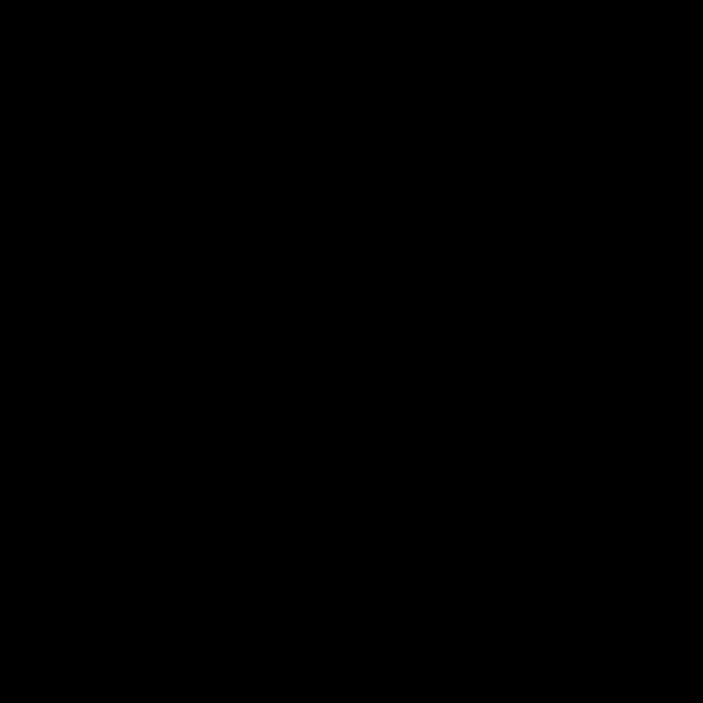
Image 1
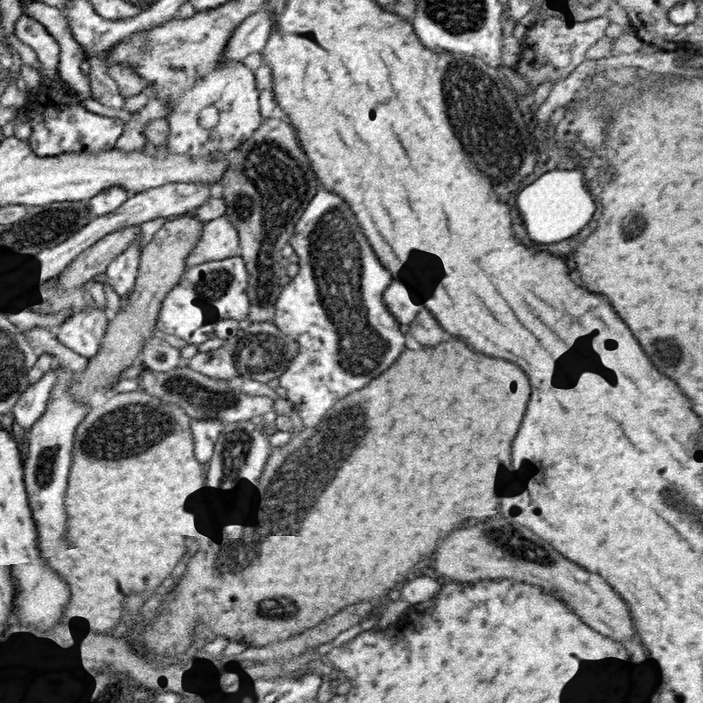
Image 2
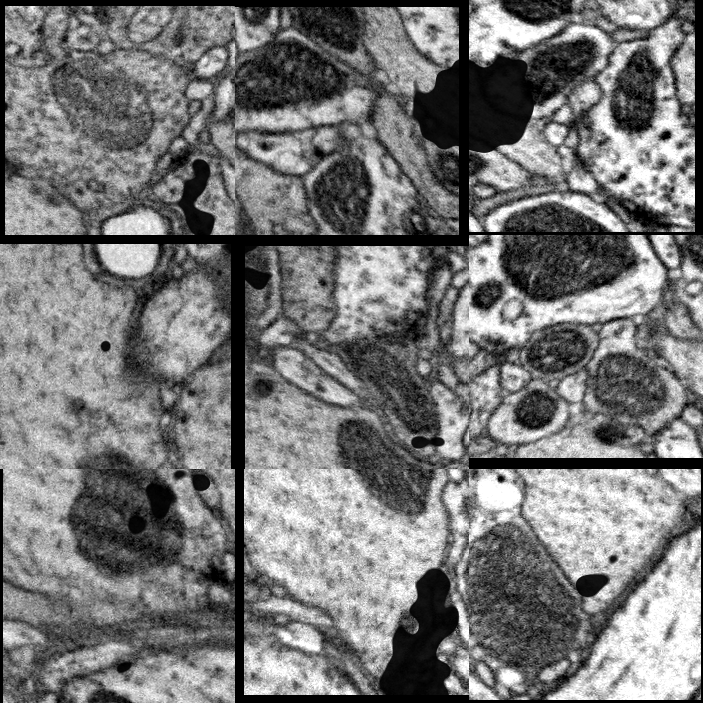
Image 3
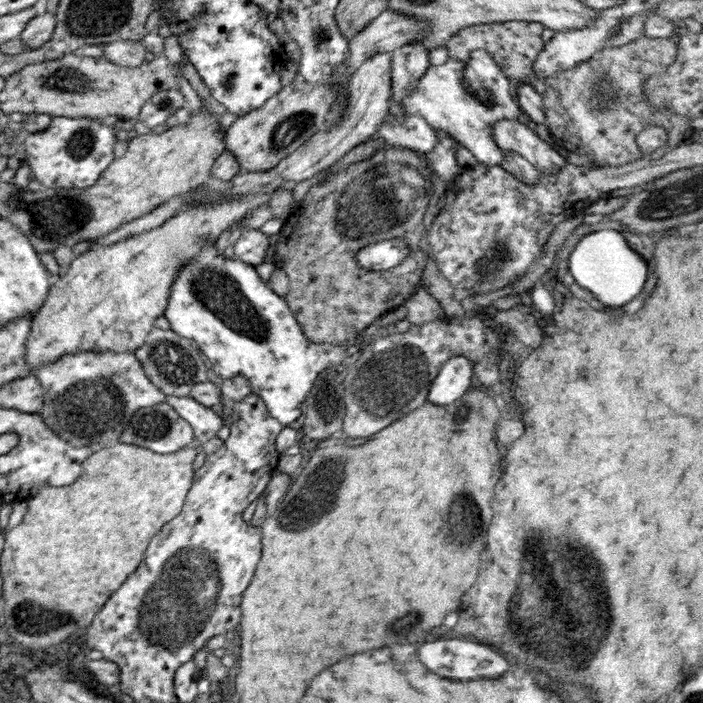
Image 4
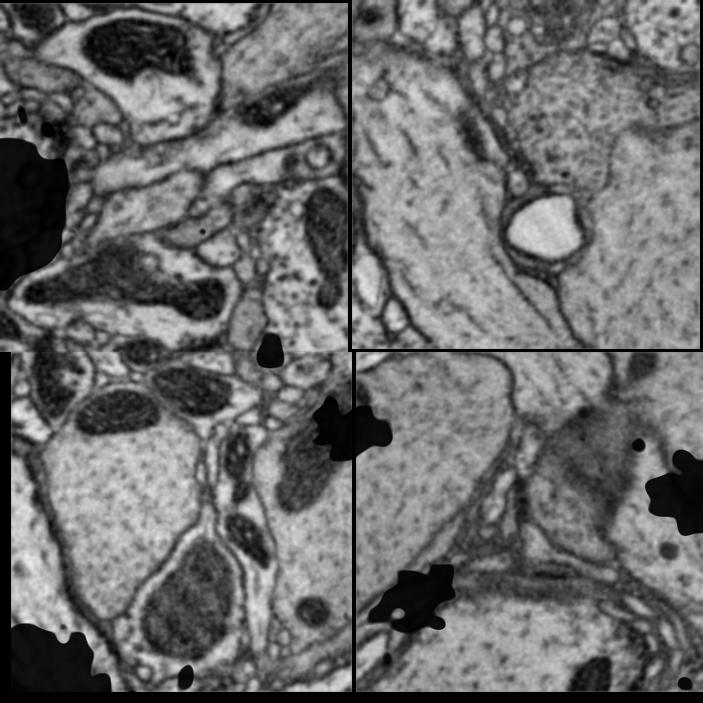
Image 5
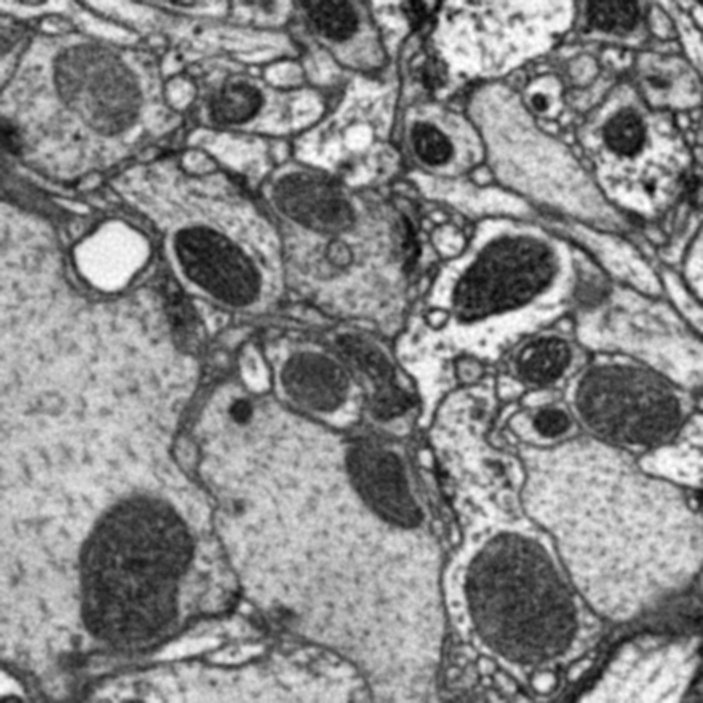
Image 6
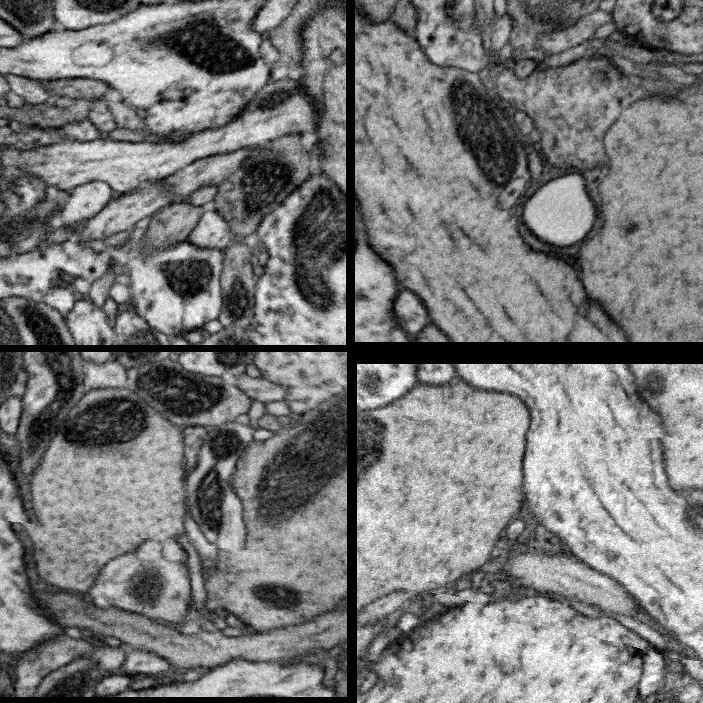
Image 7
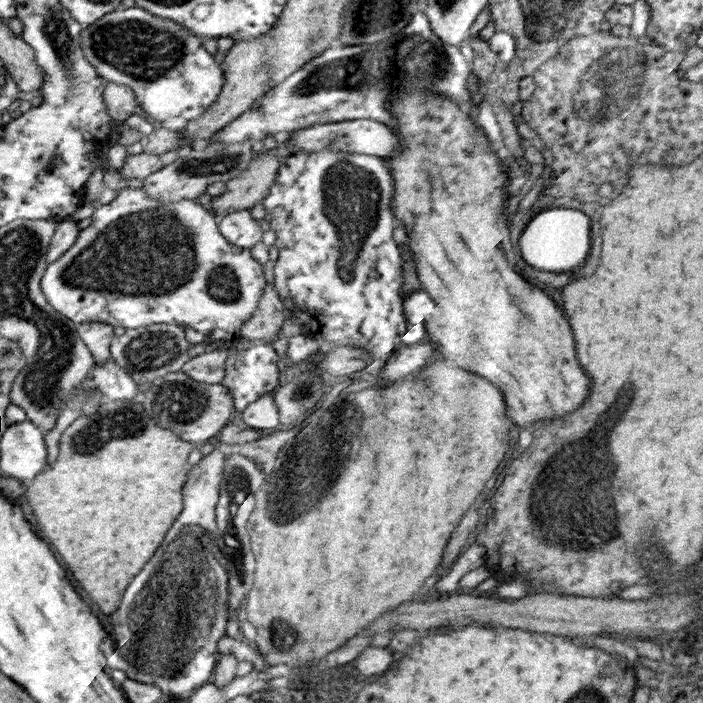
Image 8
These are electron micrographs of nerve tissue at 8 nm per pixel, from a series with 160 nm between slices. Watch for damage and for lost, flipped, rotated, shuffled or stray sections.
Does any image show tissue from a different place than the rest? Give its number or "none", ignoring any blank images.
none

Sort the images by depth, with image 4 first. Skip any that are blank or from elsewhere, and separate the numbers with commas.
4, 6, 3, 8, 5, 7, 2

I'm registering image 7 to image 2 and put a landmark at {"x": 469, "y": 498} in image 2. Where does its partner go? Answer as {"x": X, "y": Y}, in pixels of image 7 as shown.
{"x": 474, "y": 521}

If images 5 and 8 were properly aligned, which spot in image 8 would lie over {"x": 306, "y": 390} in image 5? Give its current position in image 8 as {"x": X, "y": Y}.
{"x": 304, "y": 392}

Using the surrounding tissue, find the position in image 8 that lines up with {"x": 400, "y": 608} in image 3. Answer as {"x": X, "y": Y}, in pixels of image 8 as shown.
{"x": 287, "y": 629}

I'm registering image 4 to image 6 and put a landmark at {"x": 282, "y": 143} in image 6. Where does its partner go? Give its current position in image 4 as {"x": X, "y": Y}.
{"x": 419, "y": 124}

